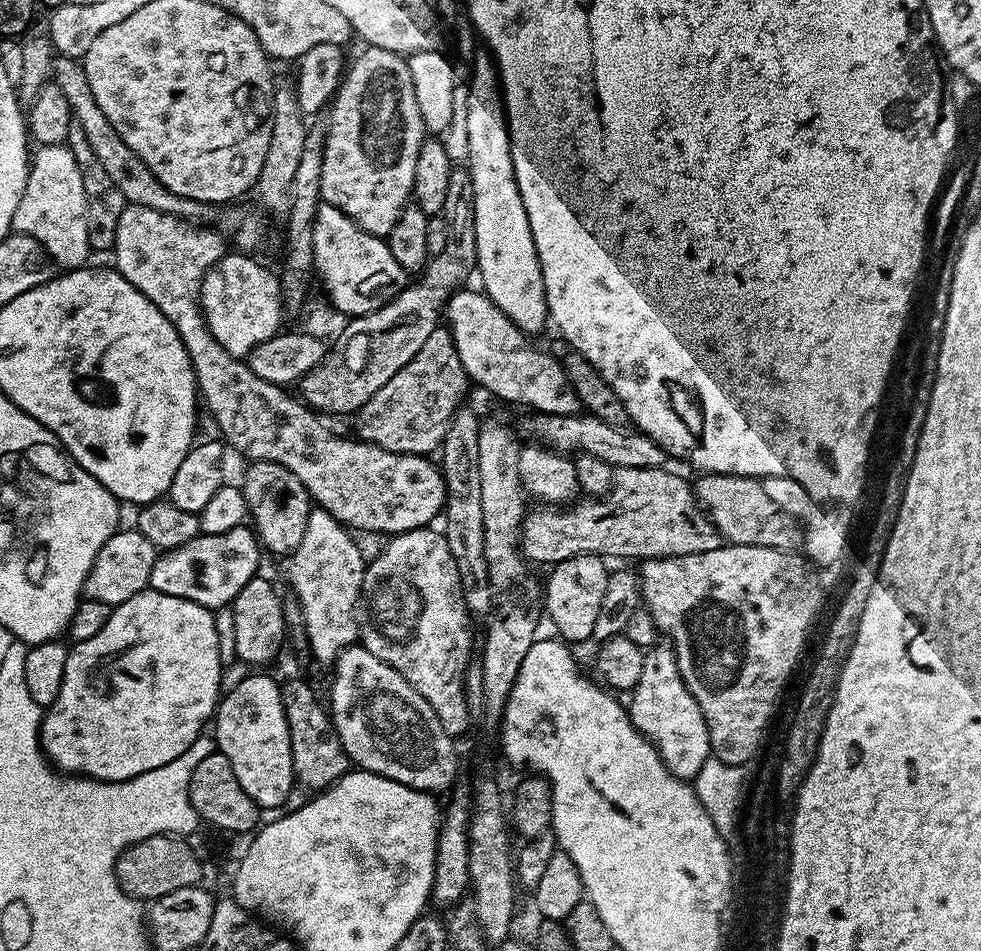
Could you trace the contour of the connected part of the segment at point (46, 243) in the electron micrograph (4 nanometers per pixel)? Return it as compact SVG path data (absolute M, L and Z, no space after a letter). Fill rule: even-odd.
M63 144L35 149L28 169L28 181L18 210L14 210L12 232L34 238L48 251L53 264L64 270L82 268L89 263L86 234L86 190L74 154ZM37 151L37 152L36 152Z

